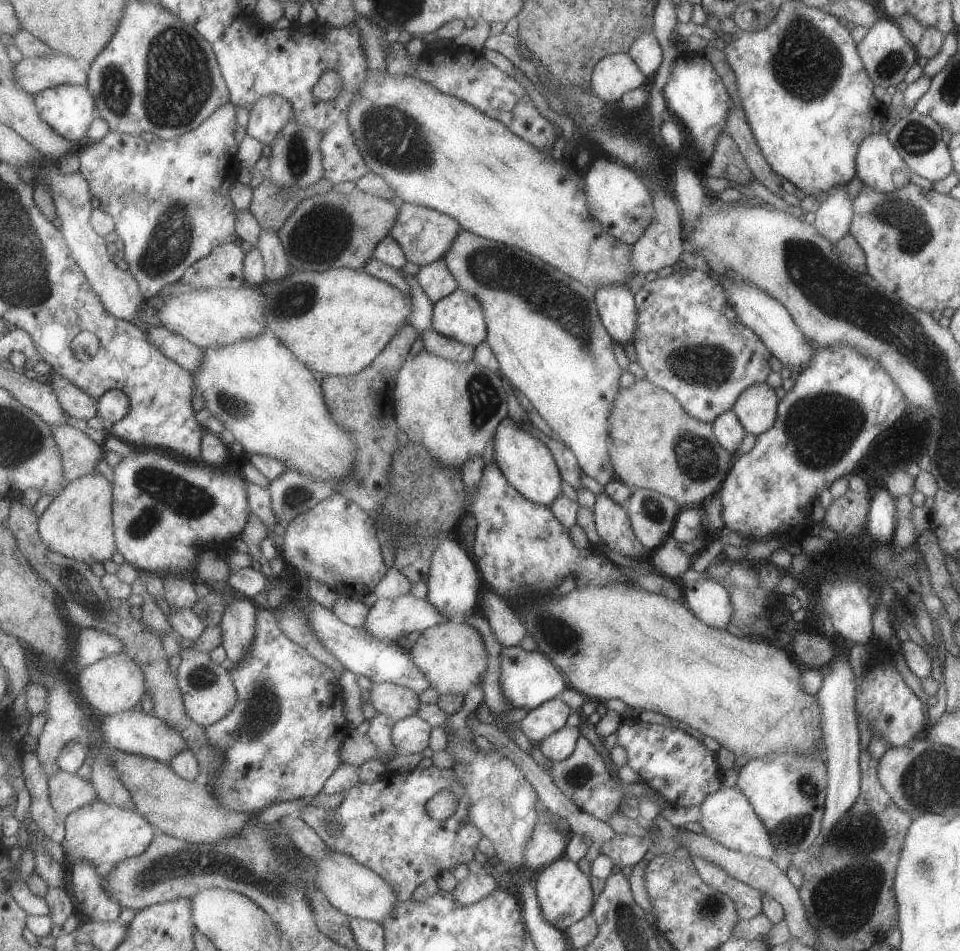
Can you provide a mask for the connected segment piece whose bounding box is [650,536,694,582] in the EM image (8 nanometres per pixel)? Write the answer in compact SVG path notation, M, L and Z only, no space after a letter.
M674 537L667 538L664 544L657 548L651 563L656 572L680 582L680 576L691 567L694 557L684 553L682 544Z

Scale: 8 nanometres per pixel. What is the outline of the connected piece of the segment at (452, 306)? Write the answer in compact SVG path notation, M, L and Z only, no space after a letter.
M464 288L436 303L433 321L434 330L464 344L478 347L488 341L486 310L482 302Z

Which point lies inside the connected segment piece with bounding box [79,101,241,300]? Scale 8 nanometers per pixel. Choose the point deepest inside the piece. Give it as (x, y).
(172, 199)

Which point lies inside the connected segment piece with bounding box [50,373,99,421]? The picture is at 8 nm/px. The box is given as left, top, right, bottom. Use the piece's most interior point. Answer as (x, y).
(79, 404)

